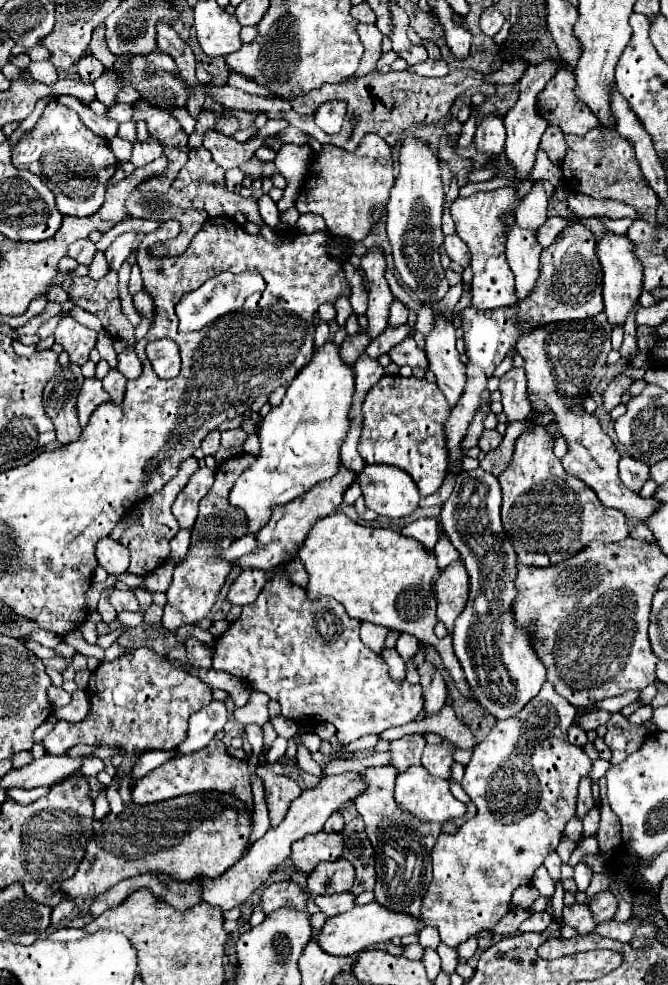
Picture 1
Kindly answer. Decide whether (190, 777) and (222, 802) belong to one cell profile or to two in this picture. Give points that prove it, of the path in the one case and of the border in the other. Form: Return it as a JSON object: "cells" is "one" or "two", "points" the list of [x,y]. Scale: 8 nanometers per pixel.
{"cells":"two","points":[[159,802],[200,791],[221,791],[235,795],[238,799],[241,799],[241,802],[245,802],[245,806],[249,810],[252,809]]}

